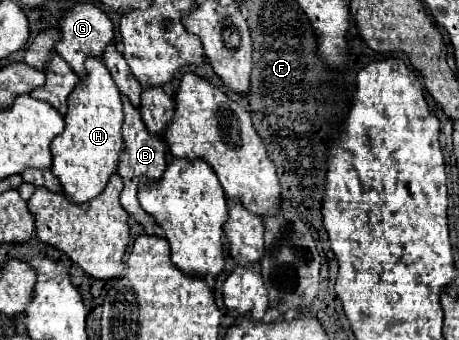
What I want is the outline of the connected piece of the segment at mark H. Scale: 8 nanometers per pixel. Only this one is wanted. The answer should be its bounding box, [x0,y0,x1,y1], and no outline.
[52,56,124,202]

